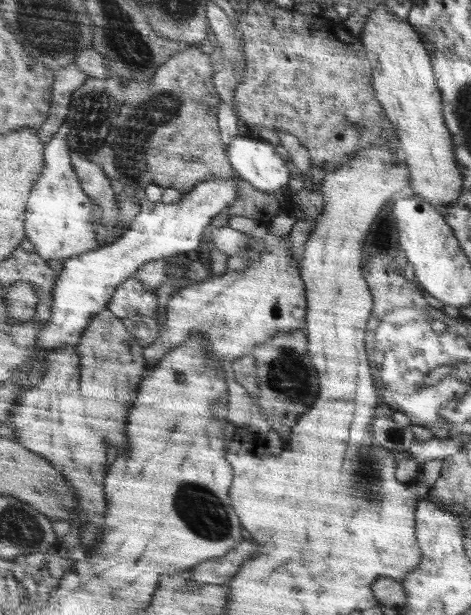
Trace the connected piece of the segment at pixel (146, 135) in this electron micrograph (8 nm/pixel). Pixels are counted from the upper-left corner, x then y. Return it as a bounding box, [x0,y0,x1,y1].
[67,46,235,194]

